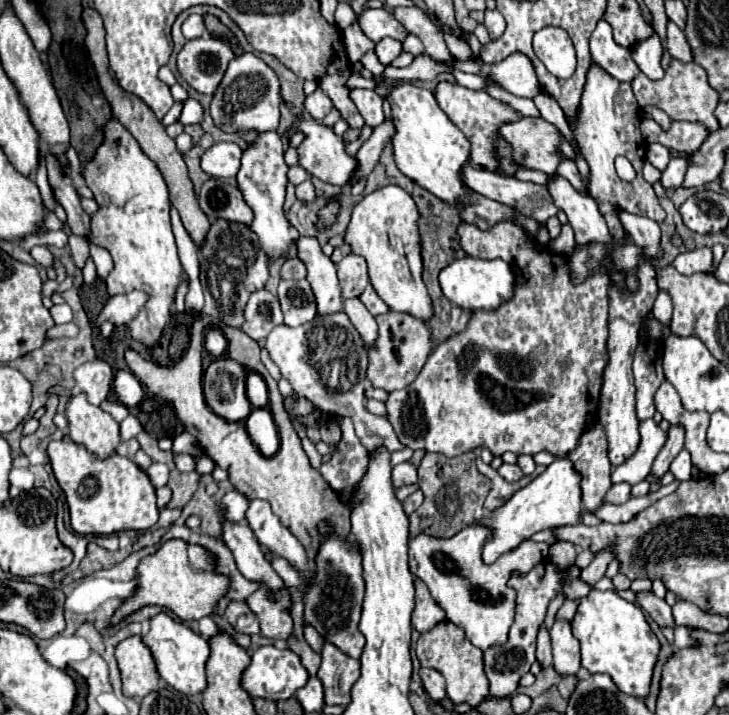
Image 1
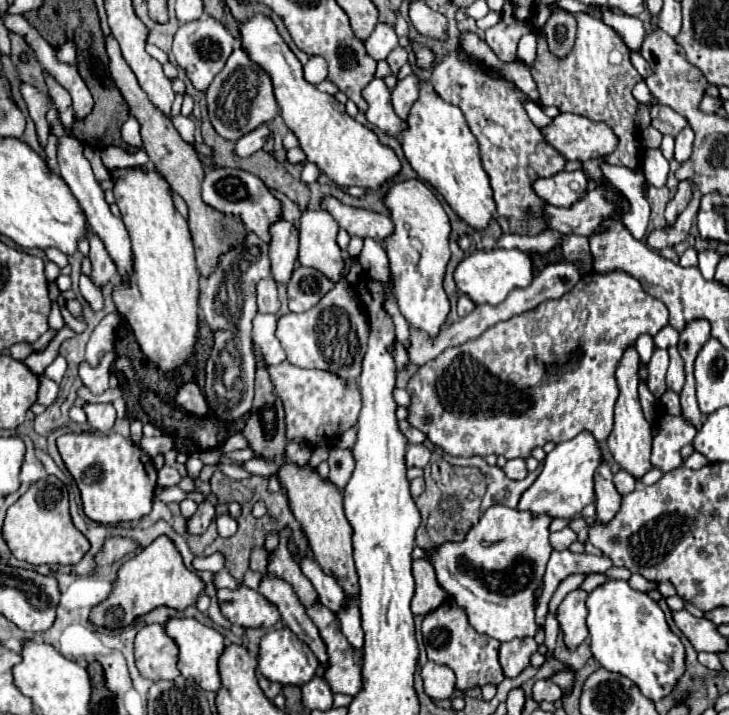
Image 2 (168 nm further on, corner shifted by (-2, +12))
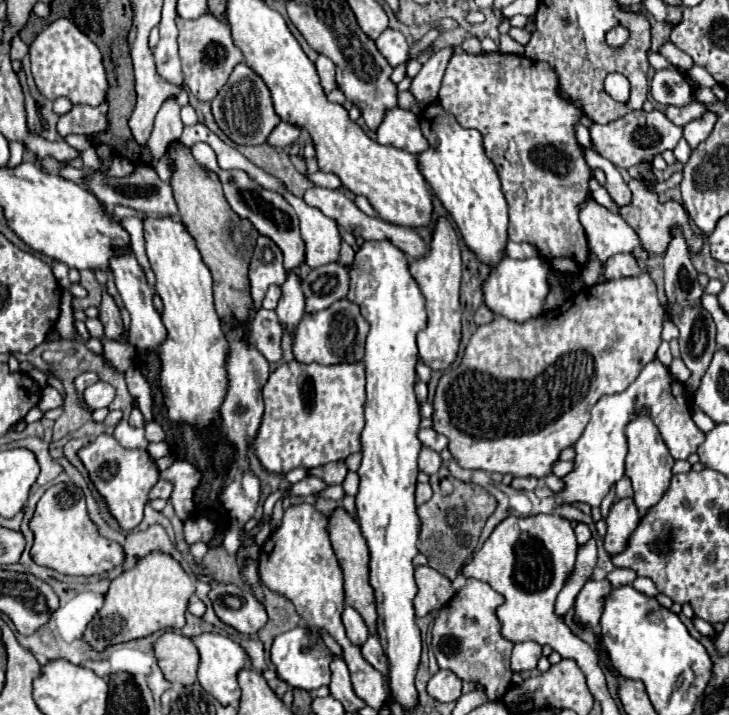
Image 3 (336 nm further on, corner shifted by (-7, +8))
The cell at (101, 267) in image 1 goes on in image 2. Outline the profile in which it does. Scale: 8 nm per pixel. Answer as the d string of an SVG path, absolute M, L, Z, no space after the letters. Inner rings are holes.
M89 232L89 244L91 244L91 252L89 252L89 258L91 258L91 264L93 264L93 272L91 272L91 282L99 288L103 288L115 274L115 264L113 260L109 258L103 242L93 234Z

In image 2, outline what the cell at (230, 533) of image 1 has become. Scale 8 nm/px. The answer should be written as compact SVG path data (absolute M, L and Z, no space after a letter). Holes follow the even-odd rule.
M267 574L261 580L259 592L277 606L285 626L289 626L309 648L311 652L317 656L317 660L321 662L321 666L327 670L329 664L329 656L327 656L327 648L319 636L319 630L315 628L315 624L311 622L311 618L307 616L303 604L299 602L299 598L295 596L293 588L279 578L269 578Z

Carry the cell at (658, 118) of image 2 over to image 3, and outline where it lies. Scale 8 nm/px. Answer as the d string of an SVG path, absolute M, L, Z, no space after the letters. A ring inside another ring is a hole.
M640 110L640 112L630 112L628 116L614 120L610 124L592 124L590 136L600 156L608 158L618 168L630 168L642 160L652 160L656 154L660 154L666 148L672 150L682 138L682 128L670 122L664 112L652 110L650 114L646 114Z

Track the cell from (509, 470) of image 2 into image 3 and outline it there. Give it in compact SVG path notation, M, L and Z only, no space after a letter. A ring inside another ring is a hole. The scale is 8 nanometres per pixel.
M532 476L512 480L512 488L516 488L516 490L534 490L536 486L538 486L538 478L532 478Z

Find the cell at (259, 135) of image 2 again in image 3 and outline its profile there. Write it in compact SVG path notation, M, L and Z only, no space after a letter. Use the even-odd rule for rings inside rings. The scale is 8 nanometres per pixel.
M280 122L280 124L272 130L272 134L268 136L266 144L268 144L268 146L274 146L274 148L286 148L286 146L294 144L298 136L300 136L300 128L292 126L292 124L288 124L288 122Z

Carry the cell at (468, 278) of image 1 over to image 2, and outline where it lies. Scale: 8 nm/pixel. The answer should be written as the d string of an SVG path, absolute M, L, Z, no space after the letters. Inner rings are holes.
M501 248L491 252L479 250L469 258L465 258L455 270L455 282L459 290L465 292L475 304L489 304L489 306L501 304L513 288L525 288L527 284L531 284L531 280L533 280L533 264L531 258L521 250L501 250Z

